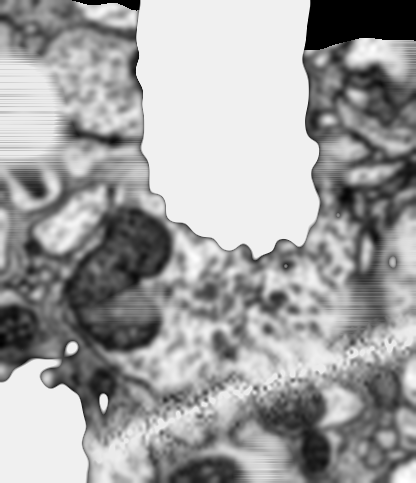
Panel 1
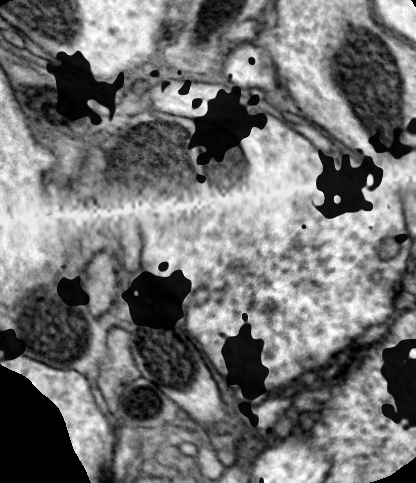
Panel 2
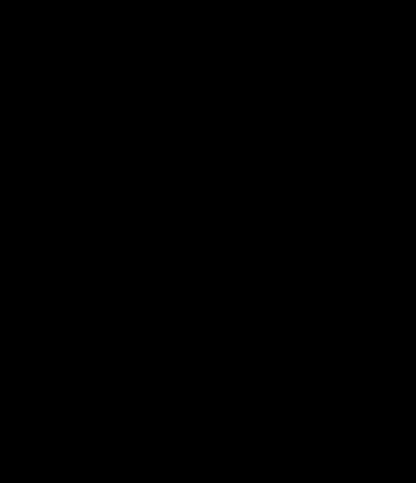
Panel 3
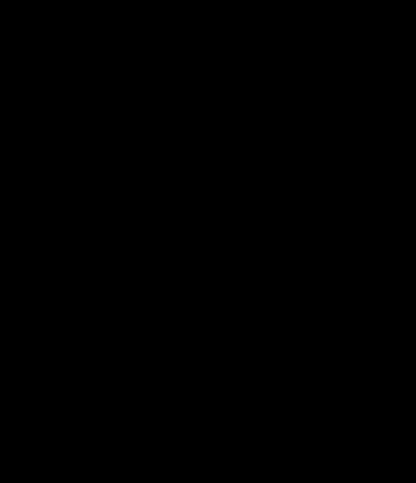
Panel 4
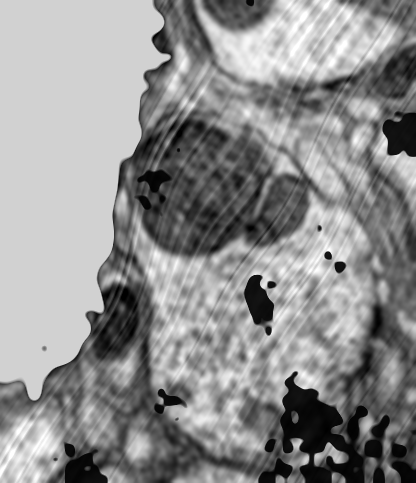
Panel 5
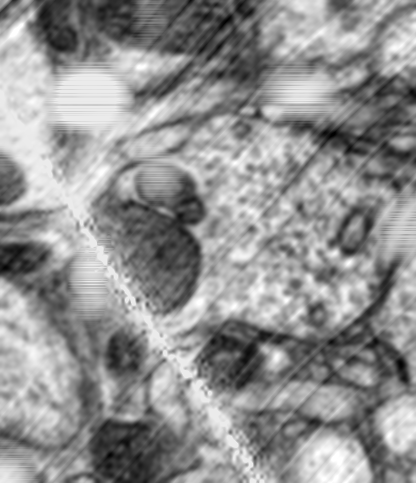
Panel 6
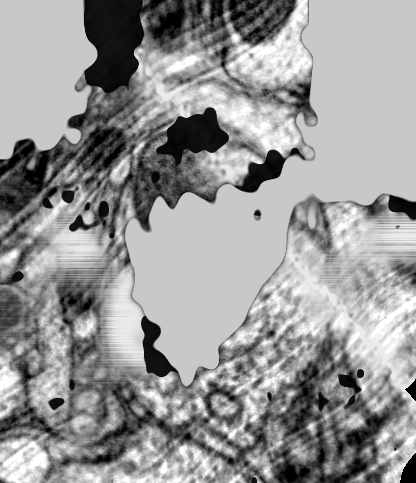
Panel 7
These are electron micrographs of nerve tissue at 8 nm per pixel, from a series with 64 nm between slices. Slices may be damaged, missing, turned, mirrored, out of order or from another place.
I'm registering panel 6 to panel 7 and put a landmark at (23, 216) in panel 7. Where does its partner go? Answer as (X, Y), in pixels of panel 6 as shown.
(165, 442)

